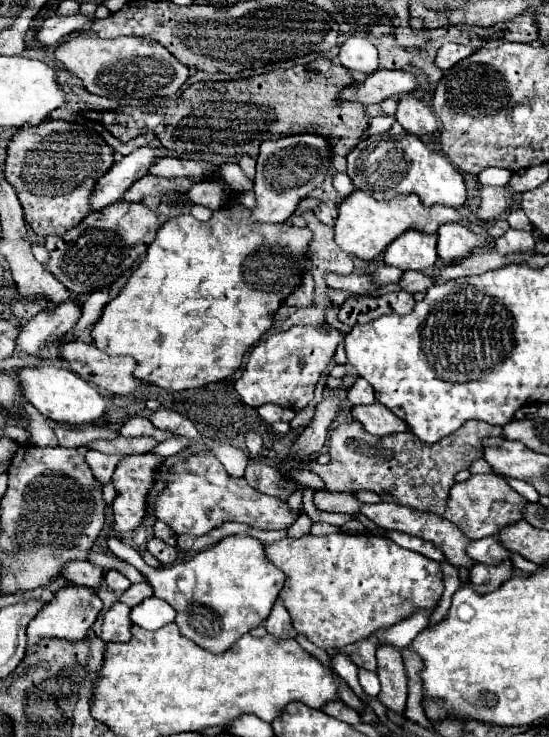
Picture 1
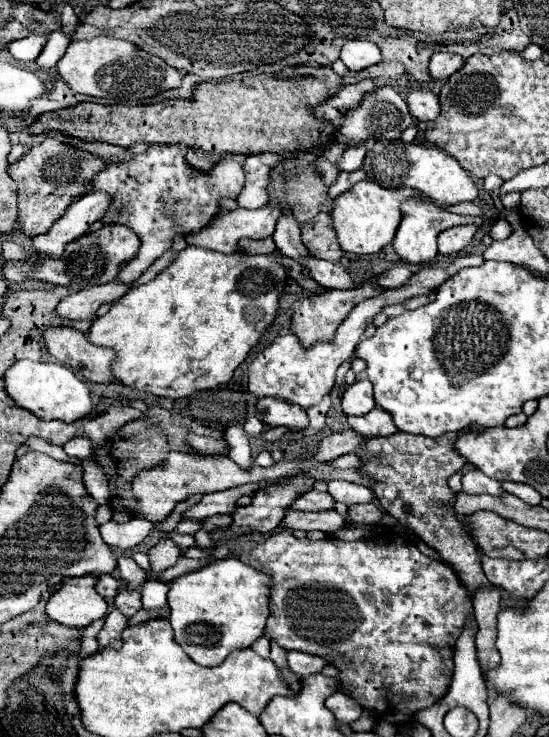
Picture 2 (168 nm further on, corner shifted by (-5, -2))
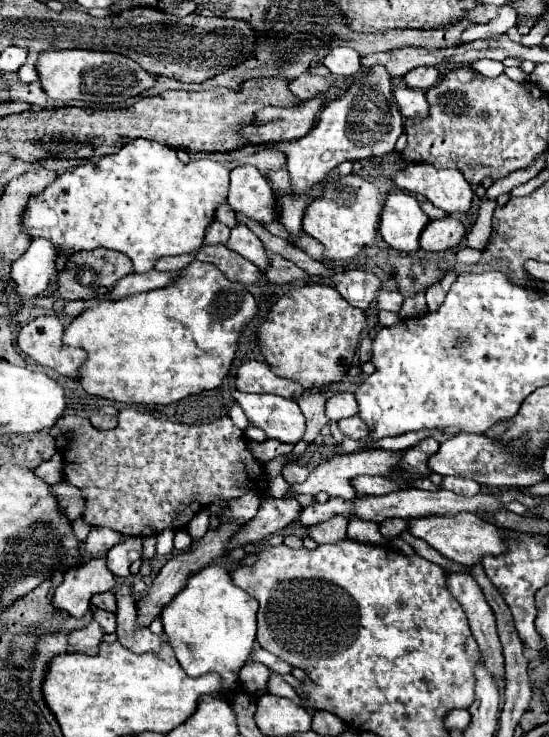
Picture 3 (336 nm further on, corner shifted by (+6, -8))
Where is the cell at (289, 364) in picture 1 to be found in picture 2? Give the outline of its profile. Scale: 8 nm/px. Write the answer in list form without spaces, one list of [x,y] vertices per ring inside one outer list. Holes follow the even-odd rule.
[[[421,268],[419,272],[411,274],[411,278],[407,280],[407,284],[393,288],[393,290],[383,290],[379,296],[369,298],[365,302],[361,302],[351,314],[349,318],[339,326],[339,332],[335,336],[335,342],[319,342],[313,348],[303,348],[297,340],[297,336],[287,334],[283,338],[279,338],[277,342],[273,342],[271,346],[267,346],[251,364],[249,364],[249,392],[255,394],[257,398],[279,398],[279,400],[287,400],[287,402],[295,402],[301,408],[309,408],[313,404],[317,404],[325,394],[331,392],[333,382],[335,382],[335,370],[351,358],[351,354],[355,352],[355,346],[361,340],[361,334],[365,332],[365,328],[373,322],[373,318],[389,304],[399,304],[403,300],[421,296],[421,294],[429,294],[431,290],[435,290],[439,284],[443,284],[447,280],[447,274],[443,268]]]

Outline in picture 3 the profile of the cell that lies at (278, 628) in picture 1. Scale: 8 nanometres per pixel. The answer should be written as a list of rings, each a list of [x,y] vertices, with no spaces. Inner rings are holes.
[[[270,674],[270,680],[268,680],[268,690],[270,690],[270,694],[274,694],[274,696],[284,696],[284,698],[290,698],[290,700],[294,700],[294,702],[300,702],[298,700],[298,694],[294,692],[294,688],[280,676],[280,674]]]

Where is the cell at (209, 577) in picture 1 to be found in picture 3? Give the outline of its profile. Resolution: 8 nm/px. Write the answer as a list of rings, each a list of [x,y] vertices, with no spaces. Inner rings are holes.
[[[210,564],[188,578],[186,586],[164,606],[160,620],[168,644],[174,648],[186,674],[202,676],[216,672],[222,676],[224,686],[238,690],[238,672],[250,658],[256,636],[256,612],[258,602],[234,586],[230,572],[218,564]]]

